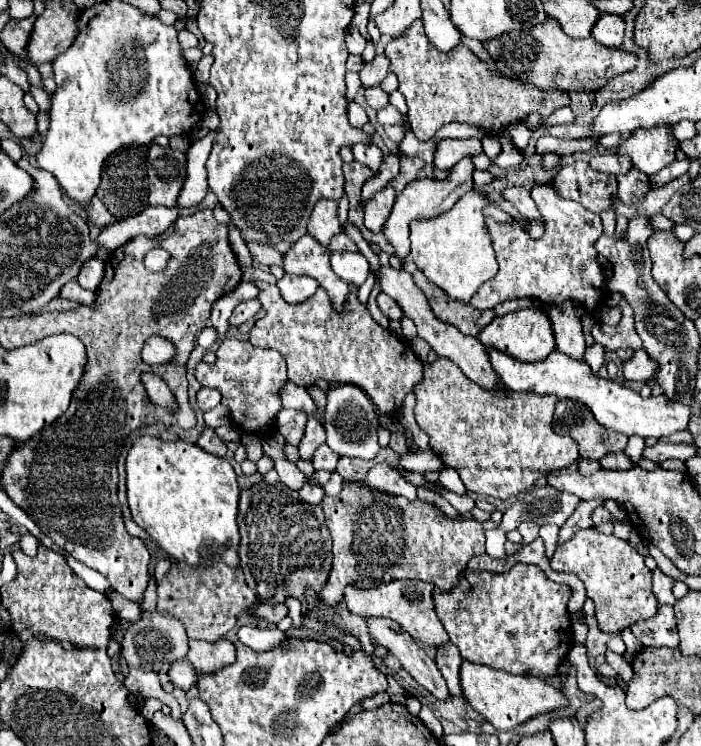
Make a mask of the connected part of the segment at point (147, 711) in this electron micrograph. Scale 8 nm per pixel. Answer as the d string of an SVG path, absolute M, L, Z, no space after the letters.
M146 699L145 705L141 709L143 717L148 723L151 723L152 717L156 711L162 707L162 703L157 699Z

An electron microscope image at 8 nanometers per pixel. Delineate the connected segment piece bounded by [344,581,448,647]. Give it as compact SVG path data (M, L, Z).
M392 581L378 585L374 589L356 589L356 585L348 585L344 589L344 601L348 609L360 617L388 617L400 623L402 629L406 629L416 641L424 645L438 647L448 641L448 633L438 619L434 607L432 607L432 583L424 581Z

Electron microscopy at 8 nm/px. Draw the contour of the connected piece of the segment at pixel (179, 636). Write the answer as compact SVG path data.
M142 613L142 619L132 623L122 639L122 655L130 667L142 667L146 671L160 671L160 665L166 661L184 659L188 653L188 637L184 631L184 625L168 617L168 613Z

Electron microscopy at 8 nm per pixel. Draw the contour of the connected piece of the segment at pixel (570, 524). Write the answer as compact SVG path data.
M604 499L582 501L580 507L572 513L572 517L568 517L568 521L560 527L560 539L558 539L558 543L560 543L560 541L568 541L576 531L590 527L590 525L592 525L592 521L590 521L590 513L592 513L598 505L602 505L602 501L604 501Z

